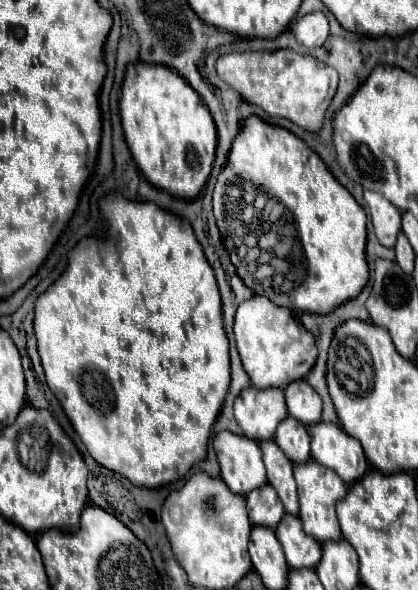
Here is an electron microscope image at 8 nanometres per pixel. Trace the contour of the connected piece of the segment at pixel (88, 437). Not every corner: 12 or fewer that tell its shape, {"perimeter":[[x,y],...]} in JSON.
{"perimeter":[[101,199],[37,299],[91,457],[161,487],[229,389],[191,225]]}

